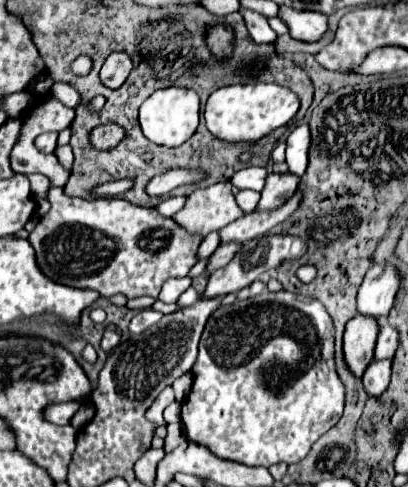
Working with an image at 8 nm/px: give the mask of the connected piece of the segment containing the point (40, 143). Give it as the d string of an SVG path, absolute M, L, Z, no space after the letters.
M40 134L40 136L34 140L34 144L36 144L36 148L38 148L40 152L52 154L54 148L56 148L56 138L58 138L58 134Z

